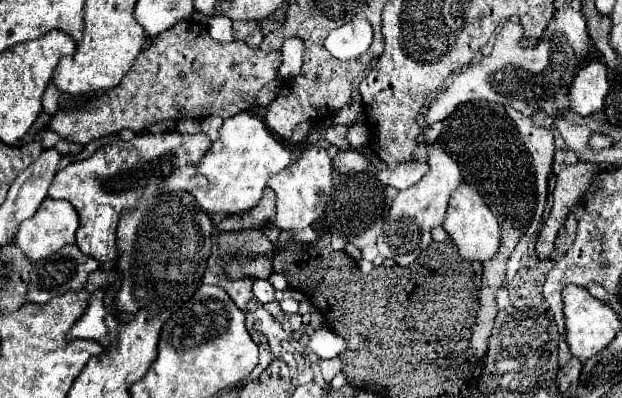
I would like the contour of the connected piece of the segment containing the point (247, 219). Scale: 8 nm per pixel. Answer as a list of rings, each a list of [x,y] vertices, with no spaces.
[[[270,187],[264,189],[264,197],[256,207],[242,215],[230,215],[218,223],[220,231],[242,231],[242,229],[260,229],[268,235],[272,243],[278,241],[280,229],[274,225],[276,215],[276,195]]]

